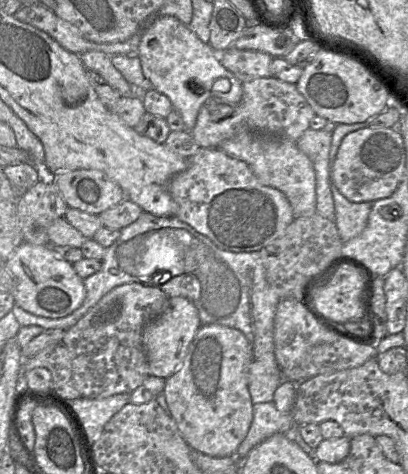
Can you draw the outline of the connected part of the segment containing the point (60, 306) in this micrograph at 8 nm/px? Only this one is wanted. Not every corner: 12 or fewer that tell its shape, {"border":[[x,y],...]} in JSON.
{"border":[[22,242],[5,261],[16,305],[62,318],[86,290],[48,245]]}

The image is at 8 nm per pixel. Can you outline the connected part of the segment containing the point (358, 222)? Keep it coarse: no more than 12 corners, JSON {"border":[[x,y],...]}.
{"border":[[331,183],[342,242],[366,227],[373,202],[352,202]]}

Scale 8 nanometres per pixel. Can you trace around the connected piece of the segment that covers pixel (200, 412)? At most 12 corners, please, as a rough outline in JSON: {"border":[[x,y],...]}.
{"border":[[201,325],[163,394],[192,450],[234,456],[250,347]]}

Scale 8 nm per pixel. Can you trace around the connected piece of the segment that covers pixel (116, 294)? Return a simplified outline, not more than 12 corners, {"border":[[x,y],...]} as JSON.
{"border":[[157,287],[104,295],[62,344],[81,397],[131,393],[149,374],[142,331]]}

